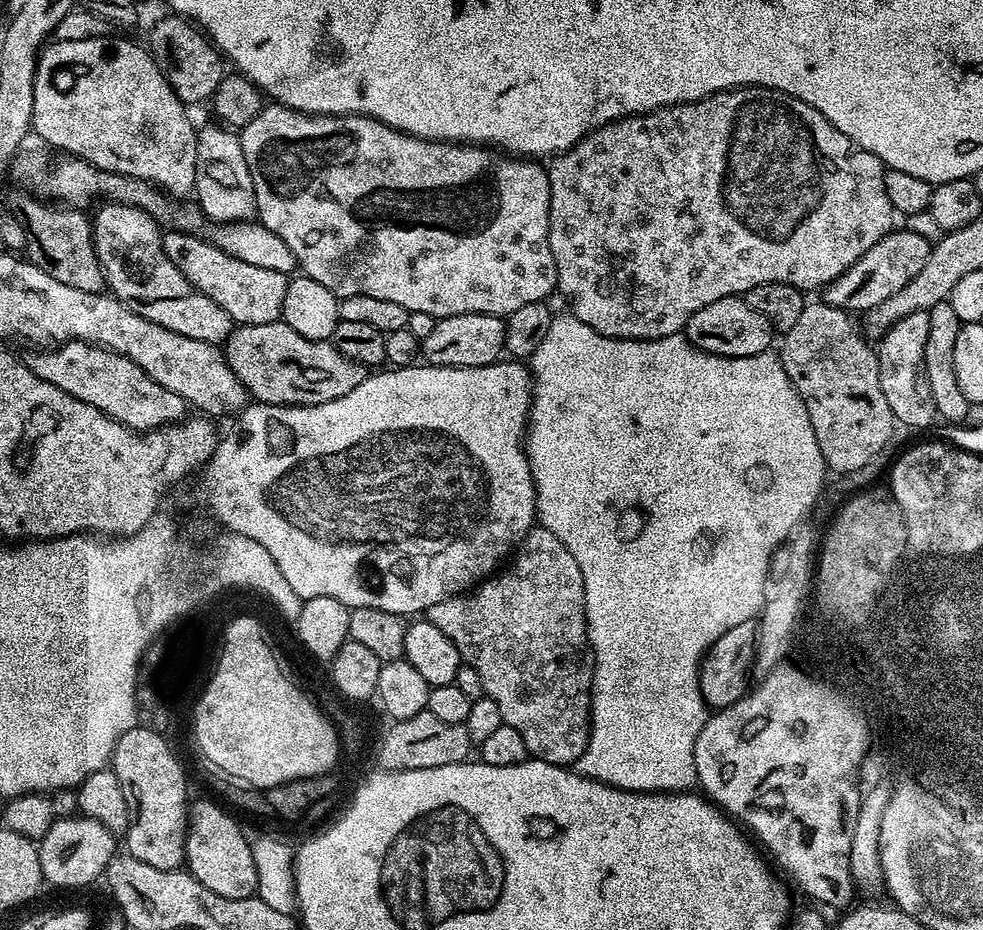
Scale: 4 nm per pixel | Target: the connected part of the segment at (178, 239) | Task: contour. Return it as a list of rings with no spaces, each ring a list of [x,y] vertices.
[[[168,230],[163,233],[163,237],[170,262],[182,270],[184,279],[189,280],[196,291],[206,294],[206,298],[218,302],[218,306],[222,306],[222,310],[226,310],[226,314],[230,314],[237,325],[281,319],[282,298],[286,298],[289,282],[285,273],[266,270],[263,266],[250,266],[250,262],[238,262],[238,258],[213,246],[211,239],[204,237],[203,240],[200,234]]]

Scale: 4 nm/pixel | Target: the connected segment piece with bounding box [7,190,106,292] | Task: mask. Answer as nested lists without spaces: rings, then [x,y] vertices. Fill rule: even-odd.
[[[28,190],[19,191],[9,194],[7,211],[24,222],[24,228],[32,243],[32,263],[40,265],[42,270],[46,270],[46,274],[50,274],[50,278],[58,278],[58,282],[74,286],[74,290],[105,291],[104,271],[94,250],[89,213],[71,206],[57,206],[47,199],[37,198]]]

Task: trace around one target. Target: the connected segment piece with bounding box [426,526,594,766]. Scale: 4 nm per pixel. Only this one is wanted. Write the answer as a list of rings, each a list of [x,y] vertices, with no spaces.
[[[543,526],[531,528],[515,549],[507,567],[489,576],[487,580],[480,581],[479,585],[467,594],[448,596],[442,602],[434,602],[434,606],[430,606],[427,610],[426,619],[434,626],[438,626],[438,630],[442,630],[442,634],[446,634],[446,638],[450,638],[450,642],[454,642],[461,661],[469,664],[478,674],[478,678],[482,678],[484,695],[490,697],[498,706],[504,723],[514,726],[514,730],[518,730],[518,734],[522,734],[522,742],[526,742],[529,757],[551,764],[575,765],[577,758],[586,750],[588,745],[594,665],[588,646],[588,623],[584,613],[582,570],[578,570],[578,562],[574,562],[574,554],[570,554],[570,550],[566,550],[566,546],[562,546],[562,542],[558,542],[558,538],[554,538],[554,534],[550,534],[550,530],[546,530]]]

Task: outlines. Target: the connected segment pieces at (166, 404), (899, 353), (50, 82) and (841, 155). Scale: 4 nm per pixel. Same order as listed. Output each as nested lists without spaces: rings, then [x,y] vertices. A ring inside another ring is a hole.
[[[70,340],[55,350],[40,350],[30,366],[38,378],[66,390],[74,398],[105,412],[110,418],[122,422],[136,432],[155,432],[166,424],[174,424],[186,416],[186,405],[178,394],[166,390],[130,358],[99,348],[84,340]],[[185,411],[185,412],[184,412]]]
[[[927,312],[906,314],[906,318],[898,318],[884,336],[879,337],[876,357],[878,358],[878,382],[882,382],[882,395],[890,405],[893,421],[897,425],[905,424],[908,428],[928,428],[932,420],[937,419],[934,406],[934,394],[930,394],[930,381],[926,378],[926,333],[930,331],[930,318]]]
[[[112,34],[81,41],[57,40],[49,43],[36,61],[32,132],[40,135],[50,147],[61,148],[61,153],[77,156],[103,172],[145,180],[172,198],[188,198],[194,192],[198,128],[192,125],[187,111],[158,61],[143,43],[115,40]]]
[[[728,88],[724,92],[710,94],[698,102],[675,104],[674,106],[666,106],[653,112],[647,112],[641,116],[628,116],[624,120],[616,120],[613,124],[607,124],[598,130],[594,130],[588,136],[583,136],[573,148],[561,152],[559,156],[555,157],[547,165],[547,170],[548,181],[550,182],[550,230],[548,231],[548,237],[550,238],[550,254],[554,254],[559,295],[562,294],[568,299],[568,304],[572,307],[569,308],[571,315],[577,316],[579,320],[586,322],[586,326],[598,330],[598,334],[603,336],[618,336],[621,338],[675,336],[683,333],[684,327],[690,322],[690,318],[694,314],[698,314],[698,310],[702,310],[702,306],[710,306],[710,302],[718,302],[718,298],[740,296],[762,282],[782,282],[801,290],[809,290],[808,288],[823,290],[828,287],[831,280],[838,278],[851,264],[858,262],[858,258],[862,258],[862,254],[866,254],[866,250],[870,250],[870,246],[877,244],[882,237],[888,235],[894,228],[894,224],[892,224],[894,213],[890,206],[890,198],[886,198],[886,182],[884,181],[886,169],[884,163],[874,154],[862,150],[862,146],[858,146],[850,138],[846,138],[846,134],[842,134],[842,130],[838,130],[824,115],[818,110],[814,110],[814,106],[773,88]]]

